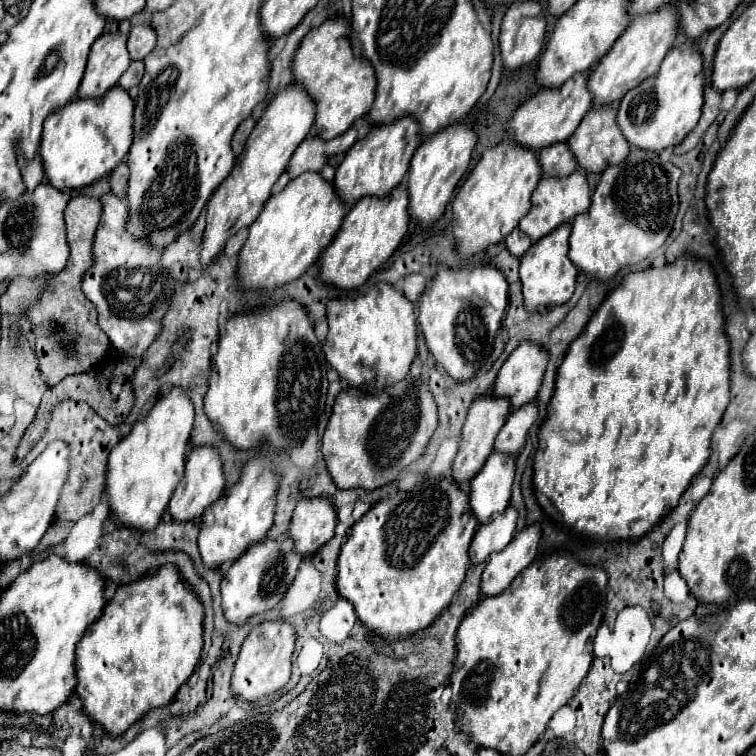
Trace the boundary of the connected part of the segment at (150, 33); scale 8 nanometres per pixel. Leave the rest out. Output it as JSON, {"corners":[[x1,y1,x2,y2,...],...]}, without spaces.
{"corners":[[137,24,129,34,129,54,133,60,143,60,155,48,157,36,149,24]]}

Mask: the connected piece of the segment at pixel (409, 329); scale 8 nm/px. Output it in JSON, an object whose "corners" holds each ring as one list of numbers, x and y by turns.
{"corners":[[375,284,363,294,352,299,337,298,327,304,327,320,329,320,329,334,323,346,327,362,339,372,341,380,355,388,355,386,371,386,371,390,383,392,387,386,401,382,407,378,411,362,417,356,417,318,413,304,393,286,389,284]]}

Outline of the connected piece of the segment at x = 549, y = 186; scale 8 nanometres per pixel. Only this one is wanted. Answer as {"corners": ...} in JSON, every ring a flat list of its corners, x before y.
{"corners":[[575,170,573,174,569,174,565,178,541,178,531,200,533,200,533,208,529,210,529,214,525,214,521,218,519,230,523,230,533,242,537,242,547,232,555,230,557,226,561,226,565,222,573,222,575,216,585,214,591,206,589,204,591,202,591,190,589,190,589,184,587,184,583,170]]}

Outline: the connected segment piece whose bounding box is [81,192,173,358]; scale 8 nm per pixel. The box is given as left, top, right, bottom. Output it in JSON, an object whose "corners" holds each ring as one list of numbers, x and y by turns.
{"corners":[[111,192,101,196,101,202,103,214,93,242,93,266,87,274,83,274,81,288,95,304,99,312,99,326,109,336,111,344,129,356,141,358,143,350,147,350,161,332,161,320,173,296,173,282,161,266,161,252,125,230,129,220,127,202]]}

